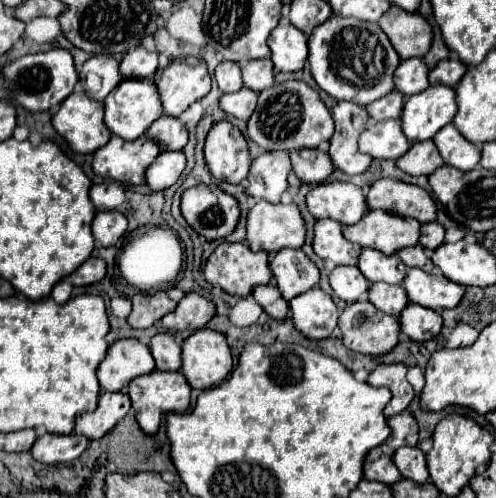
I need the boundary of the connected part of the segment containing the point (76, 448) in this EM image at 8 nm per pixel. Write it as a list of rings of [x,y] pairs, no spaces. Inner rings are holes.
[[[43,434],[31,448],[31,454],[45,464],[73,462],[83,454],[87,444],[89,440],[83,434]]]

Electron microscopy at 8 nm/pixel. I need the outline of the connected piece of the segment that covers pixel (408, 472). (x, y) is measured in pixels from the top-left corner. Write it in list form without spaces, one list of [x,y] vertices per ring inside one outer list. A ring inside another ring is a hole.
[[[399,448],[393,454],[393,462],[399,468],[403,478],[409,478],[413,482],[427,482],[429,480],[429,472],[427,472],[427,462],[425,462],[425,454],[419,448]]]

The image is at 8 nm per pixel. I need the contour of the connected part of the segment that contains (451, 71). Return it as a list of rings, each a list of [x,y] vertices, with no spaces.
[[[451,56],[451,58],[441,60],[441,62],[429,72],[429,82],[431,82],[431,84],[445,84],[445,86],[455,88],[455,86],[459,84],[459,80],[463,78],[465,70],[467,70],[467,66],[465,66],[459,58]]]

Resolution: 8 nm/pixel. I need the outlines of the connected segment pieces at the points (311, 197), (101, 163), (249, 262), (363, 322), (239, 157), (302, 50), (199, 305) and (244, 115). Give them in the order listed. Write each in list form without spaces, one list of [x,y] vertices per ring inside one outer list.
[[[323,182],[315,186],[307,194],[307,208],[317,220],[321,220],[317,216],[321,212],[343,212],[343,220],[347,222],[341,224],[355,224],[369,210],[365,192],[353,182]]]
[[[145,134],[137,140],[111,136],[111,140],[95,152],[93,172],[125,184],[143,184],[145,170],[159,156],[159,152],[159,146]]]
[[[223,242],[215,248],[215,252],[209,256],[205,264],[203,274],[209,284],[219,284],[231,296],[249,296],[255,286],[269,284],[273,280],[267,252],[251,252],[247,244],[231,244],[231,242]]]
[[[367,298],[349,304],[341,318],[343,344],[361,354],[387,354],[399,342],[399,320],[391,314],[377,310]]]
[[[219,122],[211,128],[205,142],[205,162],[217,180],[241,184],[251,168],[245,136],[231,122]]]
[[[293,24],[277,26],[269,36],[269,48],[277,72],[301,70],[309,56],[307,38]]]
[[[187,292],[179,306],[167,314],[159,324],[167,328],[169,332],[181,332],[181,330],[199,330],[205,328],[205,324],[215,316],[215,304],[197,294],[197,292]]]
[[[241,88],[239,92],[235,94],[223,94],[221,98],[221,108],[227,112],[227,114],[233,114],[235,118],[241,118],[241,120],[247,120],[255,106],[257,106],[257,98],[259,98],[259,92],[253,92],[249,88]]]

